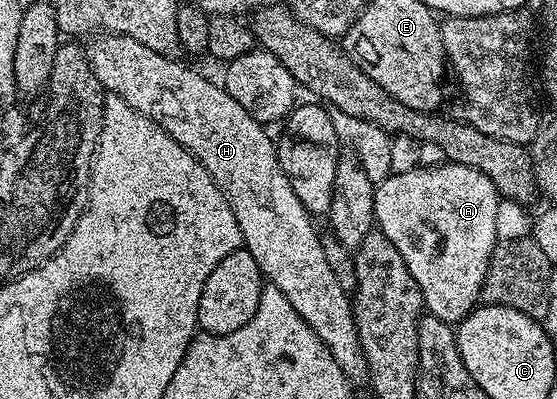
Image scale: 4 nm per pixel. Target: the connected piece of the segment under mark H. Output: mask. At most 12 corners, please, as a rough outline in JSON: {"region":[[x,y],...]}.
{"region":[[102,32],[103,91],[205,168],[263,279],[347,380],[370,376],[267,127],[178,58]]}

